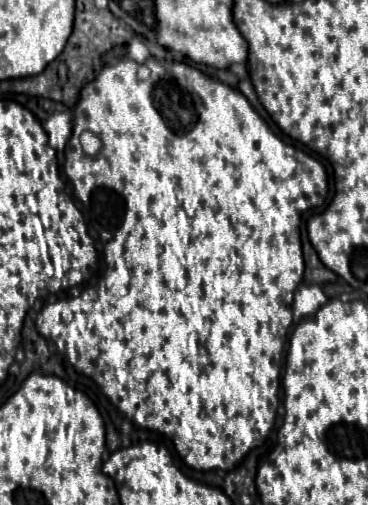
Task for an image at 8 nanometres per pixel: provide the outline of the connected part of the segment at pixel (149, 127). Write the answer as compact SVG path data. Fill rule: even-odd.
M150 57L144 65L138 65L132 59L122 59L116 65L106 65L98 71L94 81L82 87L72 117L72 137L64 147L64 173L74 187L74 195L80 201L86 223L96 225L102 243L102 273L98 283L86 287L78 297L68 297L44 305L36 317L36 329L46 339L52 339L58 347L62 343L62 353L72 363L72 367L92 377L100 385L102 393L132 423L160 431L170 437L186 465L200 471L230 471L244 459L250 449L258 447L266 439L276 419L282 367L280 351L284 349L288 327L292 325L294 291L298 289L304 273L300 217L304 211L324 203L328 193L326 171L320 161L276 137L238 89L214 81L200 69L194 69L186 63L162 63ZM140 67L148 69L148 79L140 79ZM82 131L92 131L100 137L102 149L96 157L88 157L82 151Z

